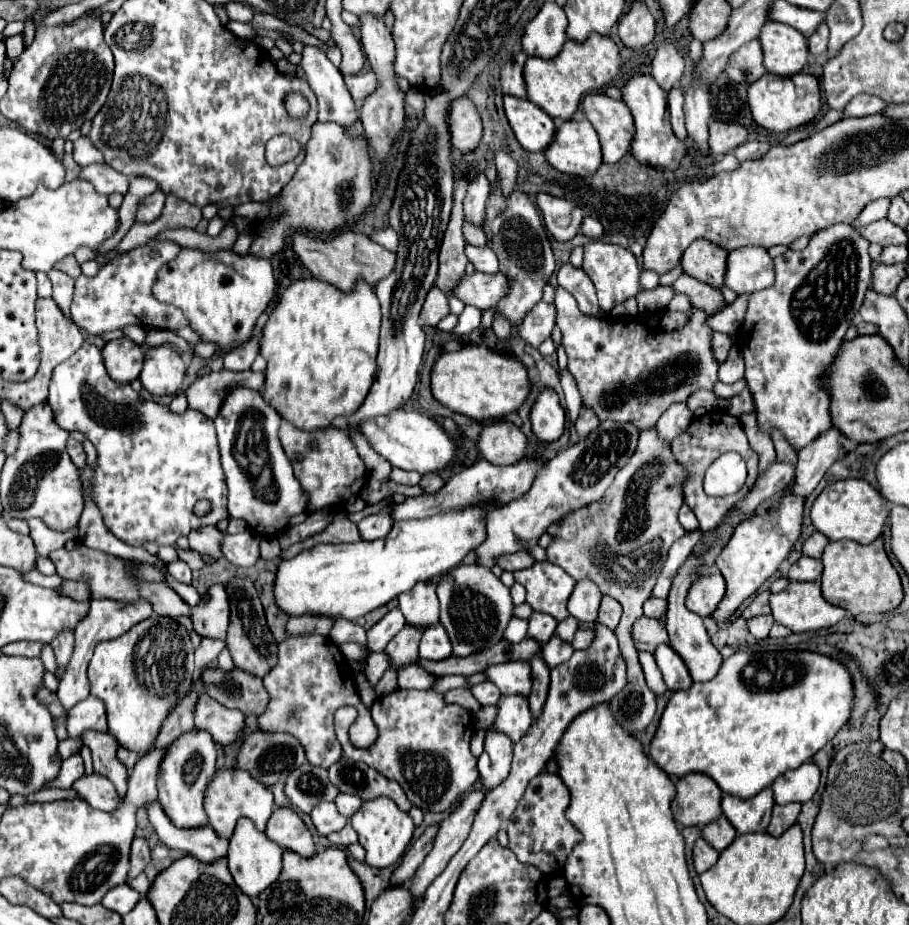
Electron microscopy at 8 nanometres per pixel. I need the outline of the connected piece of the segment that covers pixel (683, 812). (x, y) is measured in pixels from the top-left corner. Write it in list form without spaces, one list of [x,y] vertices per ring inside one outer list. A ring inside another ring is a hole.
[[[689,773],[677,783],[677,795],[671,803],[675,823],[681,827],[705,827],[721,817],[723,791],[703,773]]]

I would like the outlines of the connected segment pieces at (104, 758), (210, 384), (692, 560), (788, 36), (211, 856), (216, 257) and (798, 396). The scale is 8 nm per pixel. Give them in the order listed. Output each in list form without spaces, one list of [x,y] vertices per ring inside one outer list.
[[[85,731],[81,735],[83,745],[87,745],[93,753],[93,769],[95,773],[107,777],[113,781],[119,795],[125,795],[127,791],[127,769],[117,759],[117,747],[119,743],[109,733],[99,731]]]
[[[217,371],[207,373],[199,377],[187,391],[187,403],[189,409],[201,411],[205,417],[213,419],[217,417],[217,411],[221,409],[223,397],[233,387],[249,387],[249,389],[261,389],[265,383],[265,371]]]
[[[701,543],[693,549],[693,553],[689,555],[689,559],[685,561],[685,565],[679,569],[677,577],[673,579],[673,585],[671,585],[671,591],[669,591],[669,607],[667,607],[667,633],[669,633],[669,645],[683,657],[693,681],[709,681],[717,675],[717,669],[721,667],[721,655],[719,651],[713,647],[707,631],[705,631],[705,625],[703,625],[703,619],[699,615],[695,615],[693,611],[689,611],[685,607],[685,595],[689,591],[689,587],[693,585],[693,579],[695,579],[695,569],[699,567],[699,551],[701,551]]]
[[[767,21],[761,29],[759,41],[763,47],[765,69],[769,73],[787,77],[793,73],[801,73],[807,65],[809,47],[801,31],[777,21]]]
[[[159,801],[149,803],[145,809],[147,809],[147,817],[149,817],[151,825],[155,827],[159,839],[167,847],[185,851],[185,853],[189,853],[189,855],[193,855],[205,863],[213,863],[215,859],[221,859],[227,855],[229,841],[219,839],[215,835],[215,831],[211,829],[211,825],[195,827],[195,829],[175,827],[173,821],[165,815]]]
[[[181,247],[177,259],[165,263],[165,267],[161,267],[161,271],[157,273],[157,283],[153,283],[153,297],[161,303],[179,307],[185,313],[185,317],[189,319],[191,327],[195,331],[199,331],[201,339],[217,343],[219,349],[223,349],[227,345],[239,347],[247,339],[251,339],[255,321],[267,309],[273,295],[275,295],[275,277],[273,277],[271,259],[263,259],[263,257],[257,257],[251,253],[237,255],[231,249],[207,253],[201,249]]]
[[[839,223],[821,229],[811,237],[811,245],[807,245],[803,251],[787,251],[785,255],[777,257],[775,285],[749,297],[749,309],[737,343],[743,351],[745,379],[755,397],[757,419],[765,433],[771,433],[773,427],[781,429],[789,445],[797,451],[817,439],[819,433],[829,429],[831,395],[825,385],[825,377],[839,353],[845,331],[861,307],[871,279],[871,257],[867,247],[869,241],[861,239],[853,225]]]

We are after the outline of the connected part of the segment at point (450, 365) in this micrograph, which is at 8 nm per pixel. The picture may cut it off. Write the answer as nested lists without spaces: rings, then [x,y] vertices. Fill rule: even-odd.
[[[465,345],[463,349],[455,351],[455,353],[443,353],[431,371],[431,391],[433,397],[443,403],[445,407],[449,407],[455,413],[467,415],[475,421],[485,421],[485,419],[503,419],[507,413],[517,411],[529,397],[531,391],[531,383],[527,377],[527,369],[521,361],[517,361],[511,355],[503,355],[503,353],[495,353],[483,345]]]

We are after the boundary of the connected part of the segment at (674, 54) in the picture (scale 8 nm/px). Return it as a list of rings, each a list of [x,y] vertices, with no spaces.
[[[665,39],[657,47],[657,55],[651,63],[651,75],[655,77],[655,81],[659,83],[659,87],[663,91],[669,91],[675,83],[679,83],[683,69],[685,69],[683,55],[679,53],[679,49],[671,41]]]

